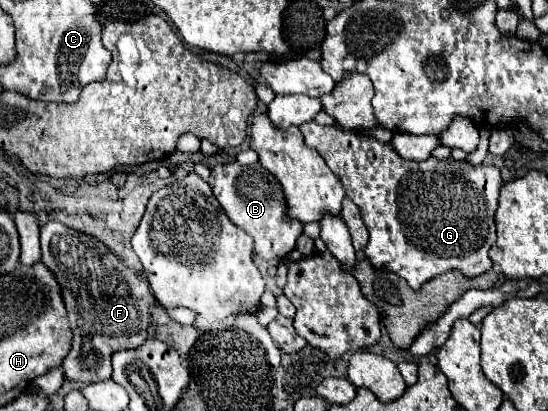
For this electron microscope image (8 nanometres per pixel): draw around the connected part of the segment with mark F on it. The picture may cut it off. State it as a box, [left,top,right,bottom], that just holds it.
[41,221,153,385]

